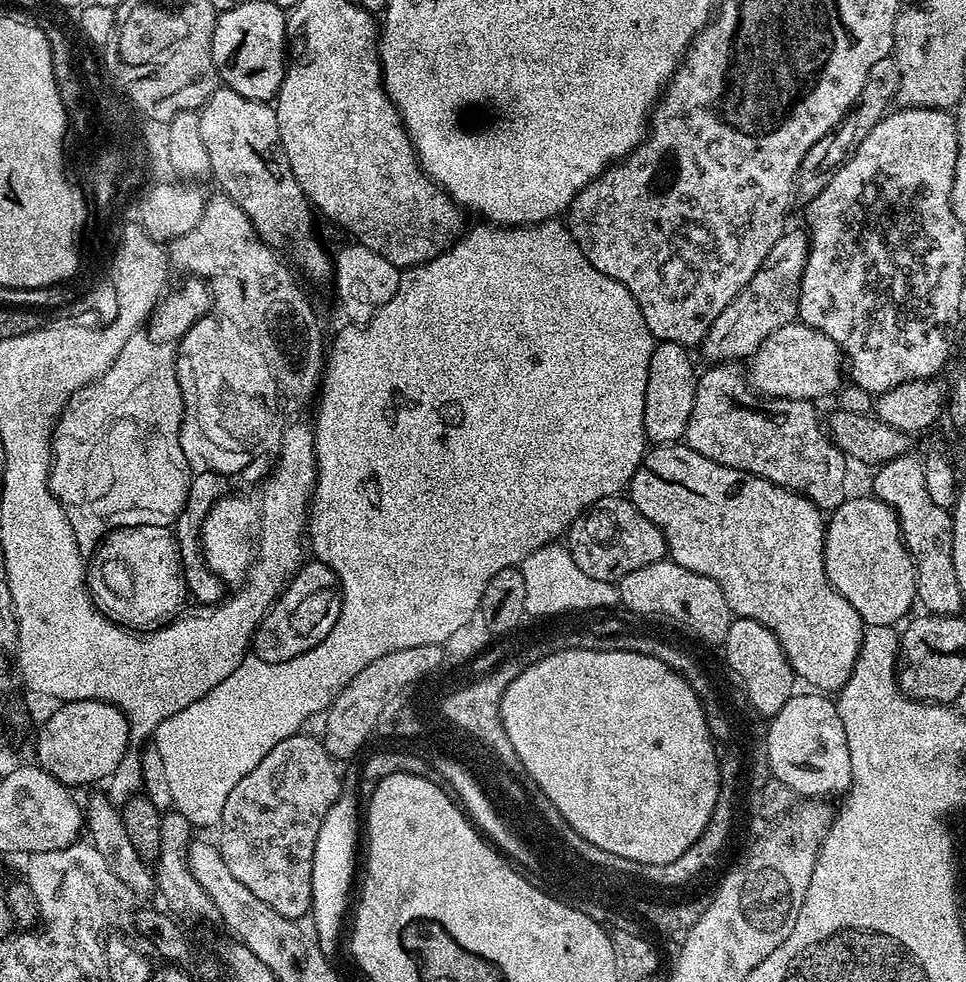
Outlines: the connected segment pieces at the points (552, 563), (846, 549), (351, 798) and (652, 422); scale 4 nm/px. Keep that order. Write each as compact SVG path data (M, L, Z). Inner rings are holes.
M560 542L547 544L527 556L519 572L524 579L522 605L529 617L560 616L563 612L584 612L587 608L612 608L620 604L617 585L606 580L590 578L590 574L582 574L572 553Z
M867 495L845 499L831 513L824 533L824 569L828 581L858 610L865 625L896 626L917 603L916 565L900 535L896 509Z
M354 783L343 785L338 802L330 808L330 814L318 830L318 842L314 846L314 870L312 871L312 911L310 921L316 927L314 939L322 954L335 957L340 944L340 931L345 931L344 911L348 908L348 895L352 892L352 875L356 872L356 835L362 832L362 812L356 809L358 788Z
M674 342L657 343L648 367L646 406L644 407L644 434L653 445L675 444L685 439L692 423L692 411L696 401L698 371L692 365L687 347Z

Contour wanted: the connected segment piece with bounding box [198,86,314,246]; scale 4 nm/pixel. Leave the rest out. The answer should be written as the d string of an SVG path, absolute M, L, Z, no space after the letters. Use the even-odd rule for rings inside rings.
M220 86L204 103L203 108L199 109L198 116L198 130L208 151L211 175L216 175L217 182L224 187L221 188L223 195L247 214L261 240L277 246L276 244L282 243L283 240L288 244L296 244L299 240L306 239L312 232L314 212L308 197L300 188L300 183L294 178L292 167L282 155L275 107L271 103L243 97L234 90Z

